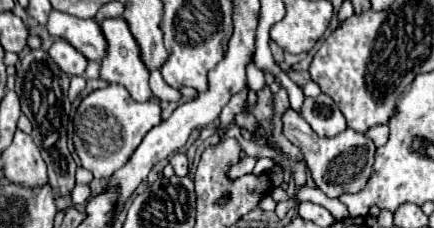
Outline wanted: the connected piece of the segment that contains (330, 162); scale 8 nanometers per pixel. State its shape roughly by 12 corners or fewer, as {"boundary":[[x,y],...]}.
{"boundary":[[291,107],[283,135],[331,199],[359,193],[377,147],[345,129],[319,137]]}

